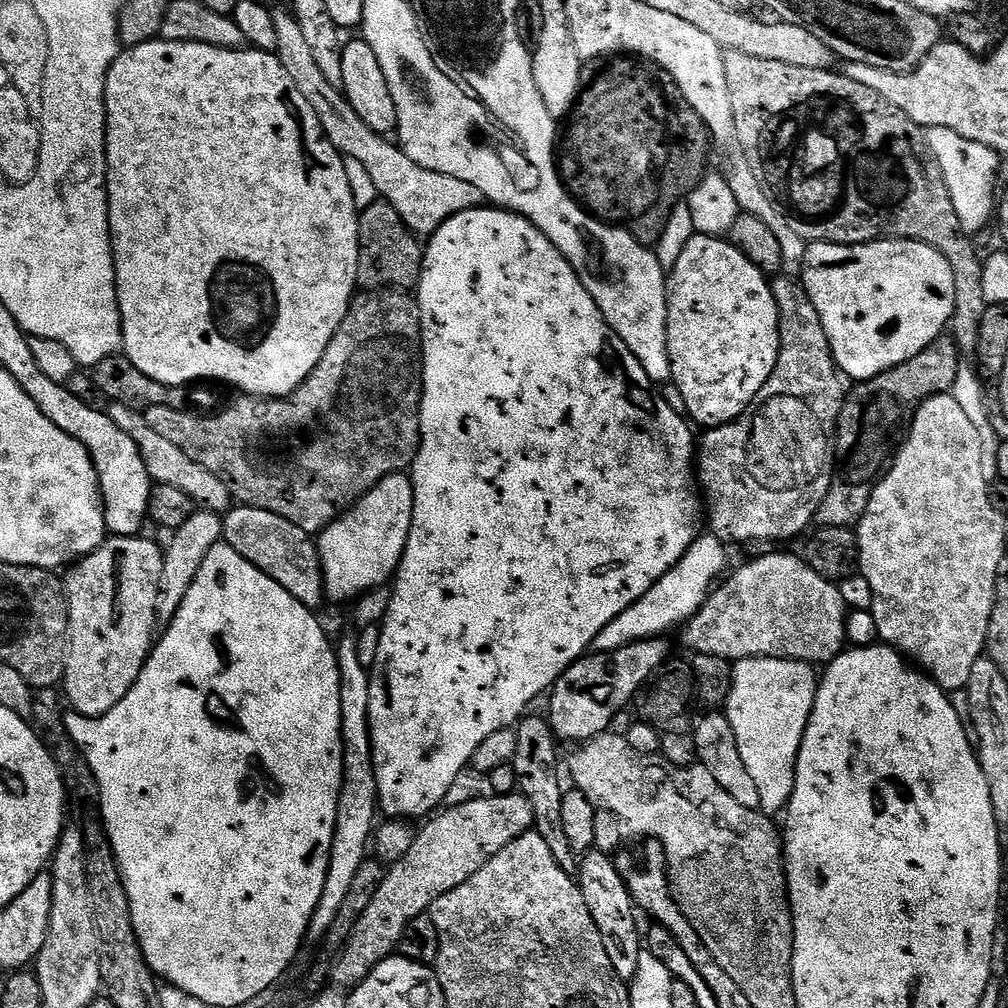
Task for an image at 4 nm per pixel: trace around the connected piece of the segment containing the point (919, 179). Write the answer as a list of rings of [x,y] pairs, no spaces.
[[[724,52],[726,66],[726,90],[730,90],[730,106],[734,110],[735,143],[740,143],[743,159],[747,160],[754,178],[766,190],[770,202],[782,218],[786,218],[790,230],[809,242],[823,242],[826,244],[868,244],[871,240],[881,238],[895,238],[897,240],[917,240],[923,244],[934,246],[934,250],[947,258],[950,270],[954,270],[954,314],[950,325],[950,335],[960,348],[960,355],[964,358],[975,357],[978,350],[978,333],[982,330],[982,314],[986,314],[989,304],[982,294],[982,266],[981,253],[976,253],[972,245],[973,237],[962,230],[962,222],[958,222],[958,214],[954,214],[954,202],[950,198],[950,190],[946,190],[946,182],[942,178],[942,170],[938,162],[928,150],[925,129],[914,121],[898,106],[886,102],[882,94],[870,90],[870,86],[862,86],[862,82],[854,82],[854,78],[845,76],[840,70],[806,70],[806,66],[789,66],[787,62],[770,62],[767,58],[753,58],[751,54],[741,52]]]

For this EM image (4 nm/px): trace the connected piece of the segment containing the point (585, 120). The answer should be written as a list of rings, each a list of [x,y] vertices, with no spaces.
[[[628,56],[605,57],[587,61],[580,69],[580,91],[576,93],[575,105],[566,120],[568,129],[565,132],[563,129],[562,139],[558,144],[560,181],[572,195],[573,200],[579,202],[604,223],[625,228],[630,235],[635,237],[636,224],[640,224],[640,220],[644,220],[644,216],[648,216],[648,212],[672,212],[672,208],[664,208],[664,192],[668,192],[668,188],[684,188],[684,184],[680,184],[680,180],[684,180],[684,176],[696,176],[696,180],[700,184],[706,175],[705,172],[696,172],[696,168],[680,168],[680,164],[684,164],[684,160],[680,160],[680,156],[676,156],[676,152],[680,152],[680,140],[676,140],[676,128],[672,128],[672,120],[676,120],[676,112],[680,112],[680,108],[676,108],[676,100],[672,100],[672,96],[684,95],[671,74],[658,64],[643,62],[641,59]]]

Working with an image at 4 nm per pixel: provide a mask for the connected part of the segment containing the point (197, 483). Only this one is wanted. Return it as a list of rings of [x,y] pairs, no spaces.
[[[112,404],[107,409],[107,413],[118,426],[118,430],[126,430],[126,434],[130,434],[130,438],[134,438],[134,446],[138,446],[138,450],[142,454],[142,462],[146,462],[146,470],[153,482],[175,486],[177,490],[190,494],[190,498],[197,506],[209,512],[223,514],[233,507],[232,491],[226,486],[226,482],[222,482],[222,478],[218,478],[218,474],[210,474],[210,470],[206,470],[206,466],[194,462],[194,458],[190,458],[168,439],[161,438],[155,430],[150,430],[146,418],[137,409]]]

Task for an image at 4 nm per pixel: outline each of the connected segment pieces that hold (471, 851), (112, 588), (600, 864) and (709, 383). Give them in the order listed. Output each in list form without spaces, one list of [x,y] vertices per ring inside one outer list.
[[[519,791],[505,796],[486,794],[477,800],[464,800],[447,808],[437,811],[421,823],[424,825],[419,825],[414,846],[410,846],[407,854],[385,871],[378,894],[370,898],[370,906],[366,906],[358,922],[354,922],[350,938],[346,938],[340,951],[335,953],[333,960],[336,961],[330,964],[330,980],[336,983],[333,985],[351,990],[364,981],[374,966],[399,949],[402,930],[406,930],[410,920],[425,915],[442,894],[474,878],[494,854],[534,828],[534,810]]]
[[[143,535],[139,536],[112,536],[105,539],[103,544],[99,544],[88,556],[75,561],[67,569],[68,576],[63,577],[64,581],[64,597],[68,599],[68,654],[64,657],[64,678],[62,681],[62,689],[68,695],[71,711],[80,713],[81,716],[105,716],[111,708],[118,706],[118,702],[122,702],[122,698],[126,698],[126,694],[130,690],[130,686],[134,686],[134,682],[138,678],[138,674],[142,670],[142,666],[148,660],[148,654],[154,647],[154,637],[158,632],[158,621],[156,611],[154,610],[154,602],[158,598],[158,582],[162,578],[162,562],[164,561],[164,553],[161,545],[156,545],[152,540],[144,540]]]
[[[595,850],[583,853],[578,864],[578,883],[586,906],[590,906],[590,918],[602,934],[602,946],[606,946],[606,955],[610,957],[610,966],[624,981],[630,982],[636,977],[638,958],[642,951],[642,928],[636,921],[638,909],[632,895],[616,869],[616,861],[609,853]]]
[[[695,234],[686,244],[686,248],[674,268],[667,273],[666,283],[668,286],[668,353],[672,367],[671,383],[676,384],[678,390],[682,390],[682,399],[686,402],[688,411],[687,419],[693,425],[701,424],[701,429],[704,430],[720,428],[724,424],[739,420],[742,413],[754,402],[758,390],[762,390],[762,386],[766,386],[780,353],[780,311],[778,302],[774,302],[769,277],[762,270],[758,270],[758,266],[754,266],[754,262],[750,262],[750,258],[746,258],[746,254],[742,254],[742,250],[735,248],[731,240],[718,236]]]

